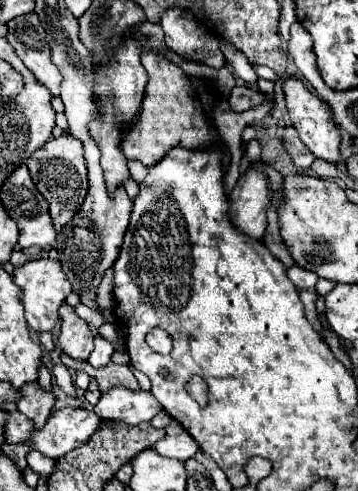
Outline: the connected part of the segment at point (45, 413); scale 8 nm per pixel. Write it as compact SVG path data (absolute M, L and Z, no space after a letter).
M39 384L21 386L21 400L17 402L17 410L25 414L35 424L37 430L45 426L47 418L51 416L53 404L55 404L53 392L43 392Z

